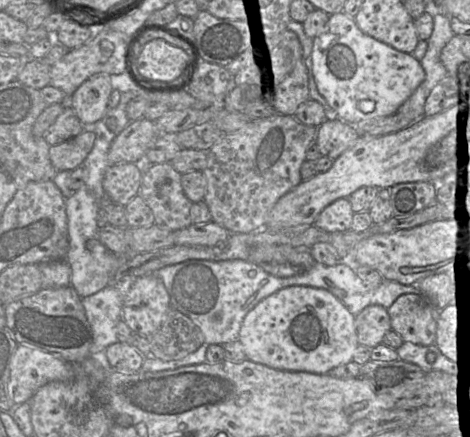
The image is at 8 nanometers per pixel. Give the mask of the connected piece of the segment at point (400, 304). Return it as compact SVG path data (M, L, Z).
M404 293L387 308L391 330L400 335L403 342L432 346L437 328L437 312L416 293Z

